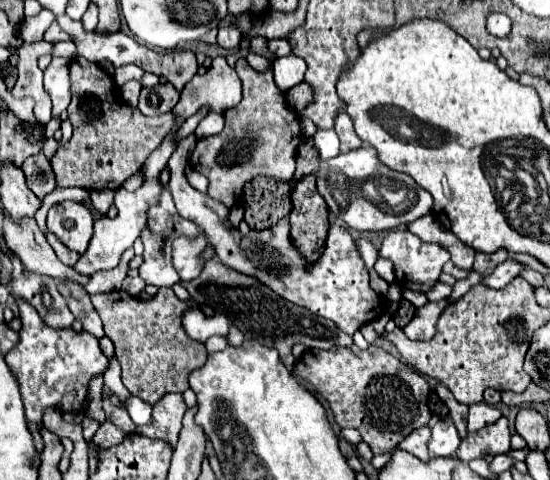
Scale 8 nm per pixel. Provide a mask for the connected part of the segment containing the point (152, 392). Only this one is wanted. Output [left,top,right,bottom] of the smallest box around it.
[91,288,207,404]

